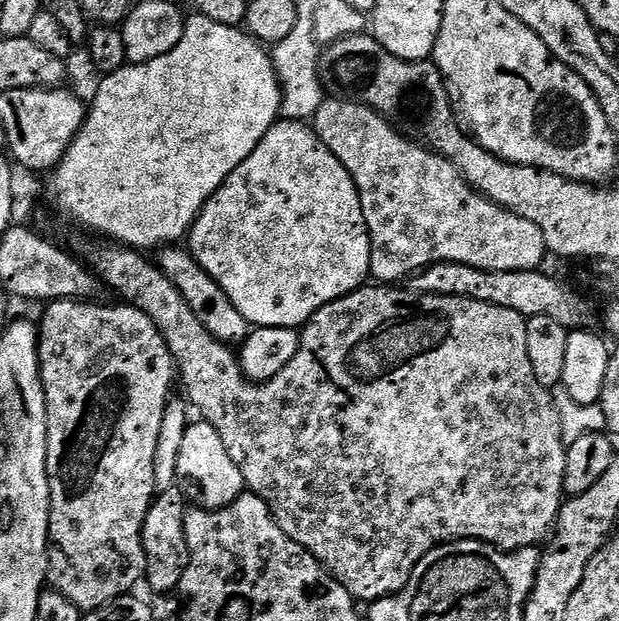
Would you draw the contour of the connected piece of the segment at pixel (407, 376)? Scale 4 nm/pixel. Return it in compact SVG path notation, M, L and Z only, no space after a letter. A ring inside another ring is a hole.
M98 243L102 244L96 245L90 252L89 267L107 289L115 288L125 303L133 304L152 318L164 342L168 342L168 350L180 377L180 388L186 391L185 399L193 405L197 415L199 412L202 415L199 417L211 424L216 434L220 434L232 462L236 462L240 474L244 474L246 488L269 506L280 530L313 554L323 568L350 591L355 601L373 602L404 590L420 558L439 544L448 544L451 540L482 540L504 552L519 552L521 548L541 545L551 535L558 511L564 503L567 447L561 440L561 418L554 405L551 389L540 386L540 382L536 382L536 374L532 374L532 362L528 359L527 317L516 314L516 310L504 310L504 306L492 306L488 302L468 298L425 296L413 290L405 292L402 286L363 286L321 308L310 323L301 329L302 345L296 358L292 358L292 362L288 362L288 366L284 366L276 378L256 384L247 380L242 373L235 349L231 345L221 344L212 338L212 334L208 334L208 330L204 330L204 322L192 314L192 306L184 302L180 290L168 282L157 263L150 261L149 264L141 251L127 248L125 244Z

